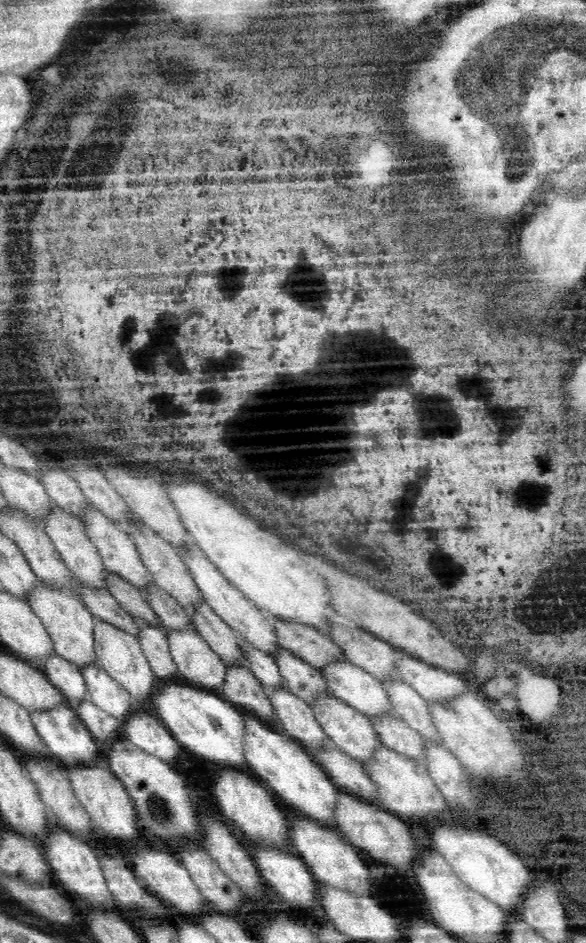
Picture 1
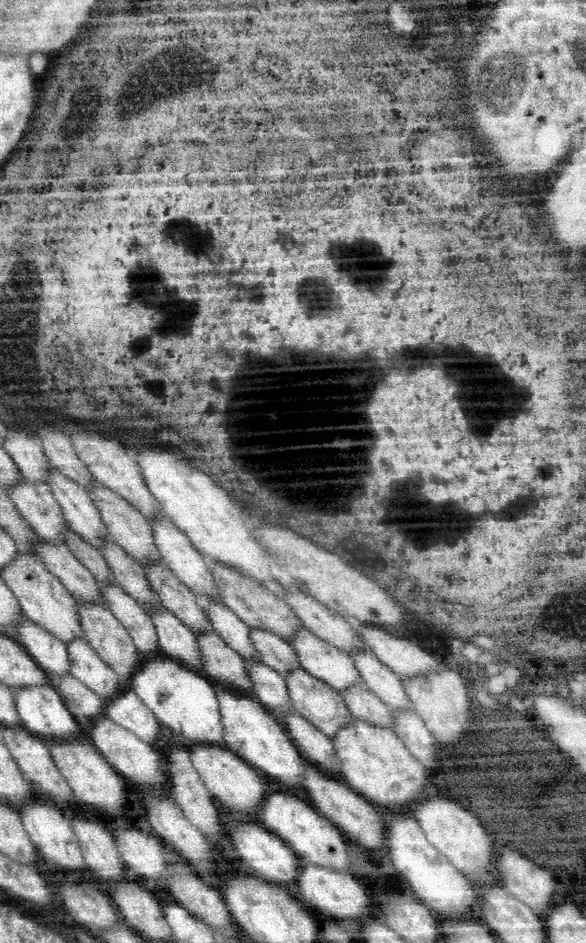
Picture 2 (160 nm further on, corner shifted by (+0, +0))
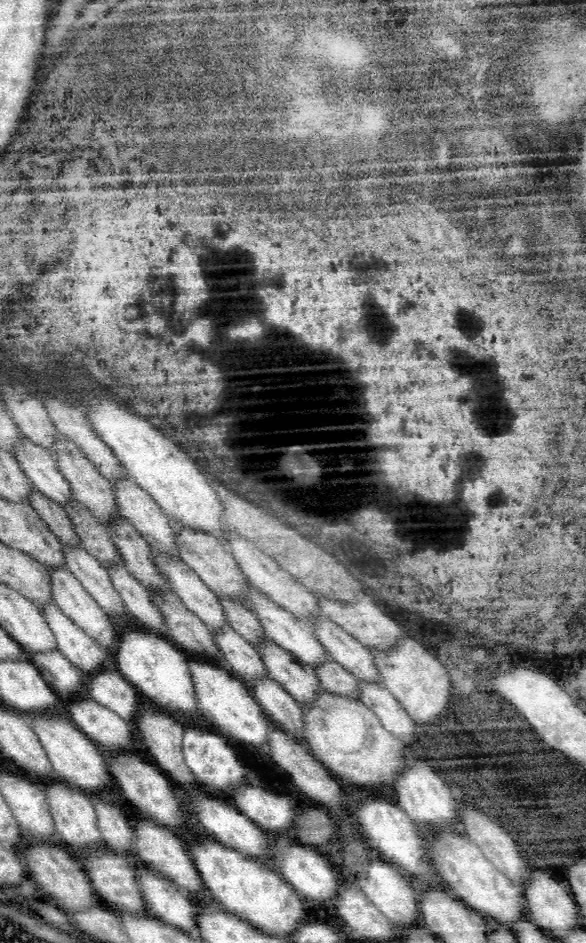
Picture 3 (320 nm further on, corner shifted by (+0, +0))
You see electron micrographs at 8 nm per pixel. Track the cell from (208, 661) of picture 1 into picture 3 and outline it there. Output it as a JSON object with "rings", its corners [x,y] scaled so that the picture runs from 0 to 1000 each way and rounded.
{"rings":[[[208,597],[177,601],[184,604],[196,628],[208,634],[220,652],[249,668],[287,677],[276,651],[258,638],[244,619]]]}

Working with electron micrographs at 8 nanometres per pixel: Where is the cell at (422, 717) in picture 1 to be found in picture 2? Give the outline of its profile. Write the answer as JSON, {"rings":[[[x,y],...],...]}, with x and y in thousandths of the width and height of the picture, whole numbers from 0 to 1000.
{"rings":[[[616,687],[594,695],[623,722],[625,731],[647,738],[666,751],[703,751],[703,743],[689,735],[688,721],[645,697]]]}

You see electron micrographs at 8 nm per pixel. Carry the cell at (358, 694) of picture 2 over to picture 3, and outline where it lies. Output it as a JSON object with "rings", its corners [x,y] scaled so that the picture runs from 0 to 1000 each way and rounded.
{"rings":[[[556,700],[543,706],[532,706],[536,714],[543,716],[546,726],[553,733],[580,738],[601,738],[614,740],[613,721],[597,715],[578,702]]]}

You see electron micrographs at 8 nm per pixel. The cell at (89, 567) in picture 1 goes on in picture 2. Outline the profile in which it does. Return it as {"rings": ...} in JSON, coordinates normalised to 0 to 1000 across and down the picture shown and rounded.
{"rings":[[[39,506],[31,511],[24,511],[17,517],[10,517],[10,523],[14,523],[14,528],[20,530],[20,534],[34,542],[38,549],[56,560],[60,566],[73,568],[82,575],[109,577],[106,564],[109,564],[109,560],[116,559],[116,556],[106,546],[106,538],[89,527],[78,512]]]}

